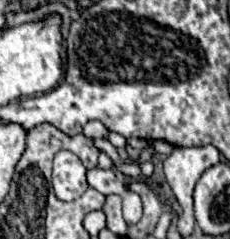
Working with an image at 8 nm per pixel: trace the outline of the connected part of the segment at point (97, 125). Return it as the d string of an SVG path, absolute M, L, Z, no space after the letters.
M91 120L83 126L83 134L89 138L105 138L109 134L109 130L99 120Z

